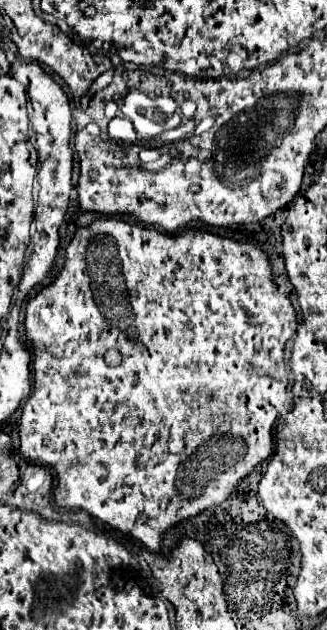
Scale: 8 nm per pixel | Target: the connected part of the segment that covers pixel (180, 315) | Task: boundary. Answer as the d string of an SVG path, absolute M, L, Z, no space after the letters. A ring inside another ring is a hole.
M117 216L97 218L89 226L75 230L65 250L65 264L59 274L53 278L51 284L43 286L39 294L35 294L27 302L25 340L29 340L29 348L33 352L35 384L21 410L19 452L27 460L53 468L57 472L57 492L53 492L53 496L59 508L83 510L117 528L119 532L133 536L147 550L159 552L165 532L169 532L183 520L197 516L199 512L221 506L237 490L239 482L273 454L273 424L289 398L289 372L285 368L283 354L287 340L291 340L297 330L297 308L289 300L289 296L275 284L271 262L267 254L257 246L221 238L207 230L187 228L177 236L169 236L155 228L129 224ZM235 272L243 272L243 298L229 298L233 294L231 284L223 284L223 280L227 280L227 276L235 276ZM215 312L219 312L219 320L215 320ZM207 320L215 320L215 324L207 324ZM201 336L211 336L211 340L203 344ZM109 348L115 348L123 354L123 362L115 368L109 368L105 364L105 352Z

